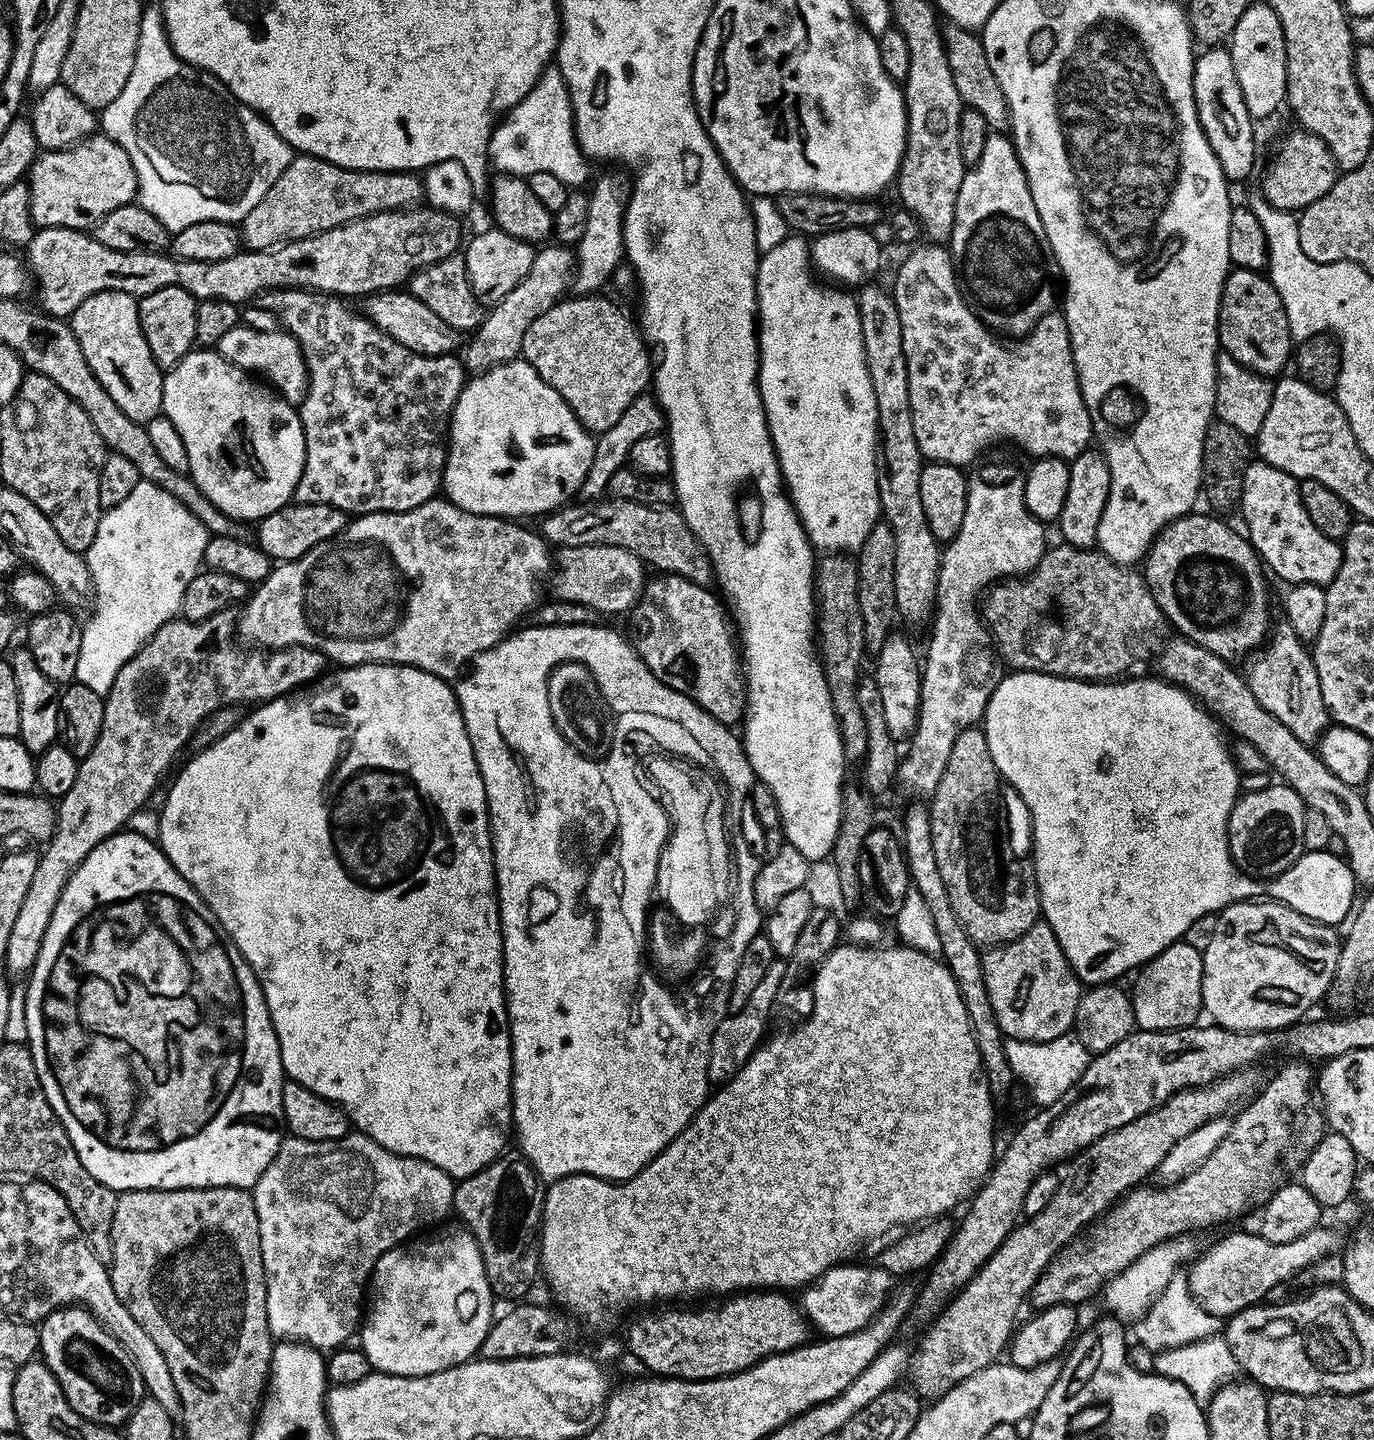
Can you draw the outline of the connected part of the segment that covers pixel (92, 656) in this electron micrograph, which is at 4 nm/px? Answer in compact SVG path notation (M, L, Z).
M141 480L124 501L101 515L98 534L94 534L94 542L86 553L89 574L92 576L93 604L96 602L90 618L85 619L81 627L81 653L75 671L77 683L103 696L108 694L118 670L167 620L179 613L182 594L186 594L190 578L201 571L209 535L202 522L198 522L198 518L194 518L194 514L190 514L190 510L186 510L178 498L149 480Z

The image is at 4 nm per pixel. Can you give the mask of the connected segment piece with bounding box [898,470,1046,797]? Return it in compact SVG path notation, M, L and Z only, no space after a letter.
M1023 471L976 472L968 476L968 497L966 515L962 517L962 530L958 530L953 540L947 541L940 553L932 637L928 640L928 657L922 660L920 716L916 719L916 729L912 731L907 745L908 752L906 748L900 762L898 784L906 791L917 792L924 797L935 792L946 770L946 762L950 762L950 750L954 750L954 742L958 742L958 734L967 728L977 727L983 721L984 711L988 709L994 690L1004 679L1006 668L990 643L989 629L978 615L978 597L997 582L1033 572L1046 551L1044 528L1045 525L1036 520L1030 510L1026 510Z

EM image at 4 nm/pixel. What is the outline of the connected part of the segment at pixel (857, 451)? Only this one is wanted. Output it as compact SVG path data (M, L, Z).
M789 234L782 242L774 246L773 249L765 251L760 257L760 265L756 268L756 310L758 313L758 335L760 338L760 375L758 383L760 385L760 397L764 403L764 413L768 419L768 432L772 435L772 445L776 451L776 456L780 460L780 473L784 476L784 483L792 497L792 507L800 515L800 524L808 536L808 540L813 547L818 550L827 550L832 554L852 554L860 549L862 542L870 535L870 530L874 530L876 524L881 523L882 513L880 510L880 470L878 467L878 437L880 435L880 423L878 422L878 398L874 394L874 382L870 382L870 370L867 366L866 346L863 345L862 322L860 321L859 306L857 297L851 291L841 290L839 287L823 288L820 284L812 284L813 269L810 267L810 244L803 235Z

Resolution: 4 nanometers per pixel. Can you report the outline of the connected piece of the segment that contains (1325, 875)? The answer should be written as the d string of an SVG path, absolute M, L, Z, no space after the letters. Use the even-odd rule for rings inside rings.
M1326 851L1305 852L1298 858L1296 865L1288 869L1287 880L1286 902L1298 914L1311 920L1319 920L1320 923L1329 926L1339 925L1339 920L1349 919L1354 908L1354 901L1357 899L1358 881L1343 859L1332 857ZM1352 899L1354 899L1353 904Z

